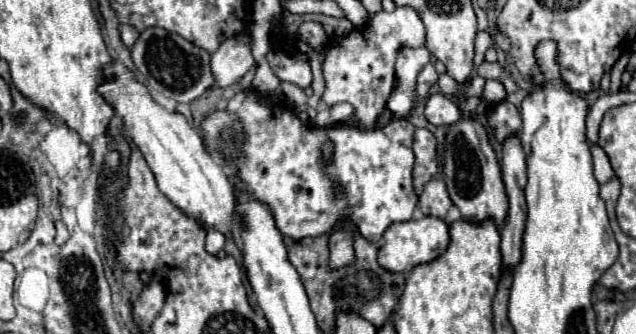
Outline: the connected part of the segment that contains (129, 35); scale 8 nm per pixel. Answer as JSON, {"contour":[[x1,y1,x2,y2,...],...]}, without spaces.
{"contour":[[121,24,121,26,119,26,119,32,121,32,121,40,123,40,123,44,125,44,127,48,131,48,131,46,135,44,135,40,139,38,139,30,135,30,135,28,129,26,129,24]]}

